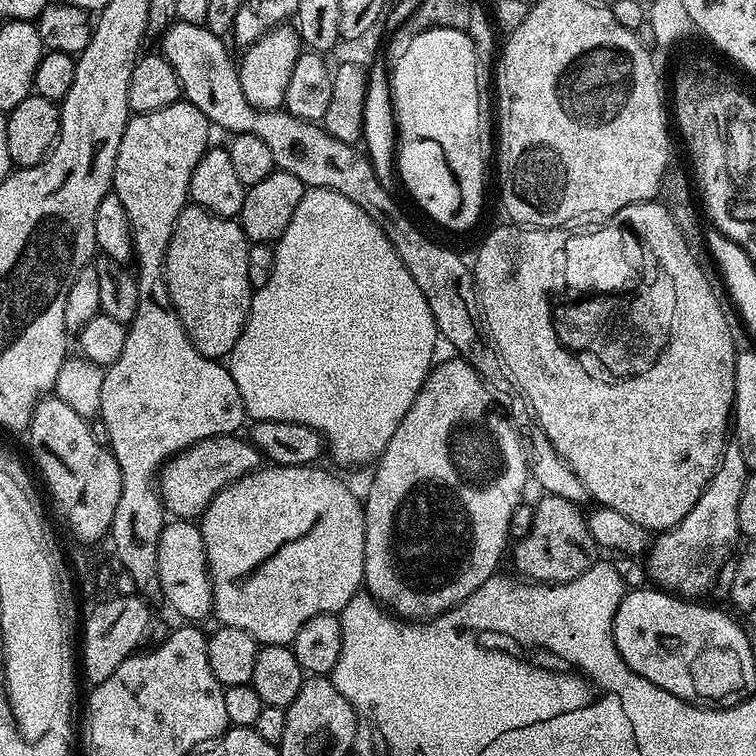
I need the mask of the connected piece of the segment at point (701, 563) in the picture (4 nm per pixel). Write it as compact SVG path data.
M725 443L714 474L702 490L698 502L694 502L690 514L686 514L686 518L682 518L675 528L659 533L647 549L648 576L652 579L649 581L655 587L681 598L703 597L700 595L711 586L716 576L716 567L727 558L736 539L741 539L738 502L742 498L749 471L738 444Z

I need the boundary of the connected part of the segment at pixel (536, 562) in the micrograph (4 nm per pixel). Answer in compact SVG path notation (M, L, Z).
M547 494L541 495L539 498L541 500L537 502L536 509L532 512L532 536L522 537L517 542L516 549L514 549L514 544L510 552L510 560L512 556L513 566L521 572L519 575L529 581L538 584L569 584L574 582L574 578L586 574L586 570L590 570L598 563L596 543L588 529L585 515L577 505L572 504L566 498L558 498Z

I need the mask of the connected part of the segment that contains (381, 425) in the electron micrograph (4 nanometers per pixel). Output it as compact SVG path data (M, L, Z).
M308 188L302 202L298 202L298 210L294 210L294 218L290 218L290 226L275 241L274 270L270 274L270 282L264 288L255 289L252 305L248 311L248 320L244 323L242 334L234 346L231 356L227 357L226 367L234 378L234 386L238 386L238 394L242 394L245 413L253 421L281 420L282 422L302 422L326 438L326 448L340 464L368 464L381 456L406 410L414 402L424 379L434 367L432 355L436 352L438 333L434 314L430 314L430 306L418 290L418 282L410 278L410 270L398 258L392 243L386 234L364 213L350 198L338 194L329 188Z

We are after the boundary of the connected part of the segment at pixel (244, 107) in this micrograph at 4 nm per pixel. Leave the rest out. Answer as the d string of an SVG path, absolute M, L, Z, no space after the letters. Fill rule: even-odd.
M177 19L164 32L160 40L159 55L174 66L178 74L180 90L183 99L198 106L202 114L206 114L209 125L225 128L228 134L254 134L254 138L262 138L266 146L270 146L270 154L290 154L292 144L298 142L300 123L304 120L297 116L288 116L284 121L276 120L272 124L272 132L264 127L270 120L269 113L261 112L259 108L250 106L246 102L246 94L242 94L242 82L238 75L238 64L228 53L225 37L211 32L204 24L191 24L185 20Z

